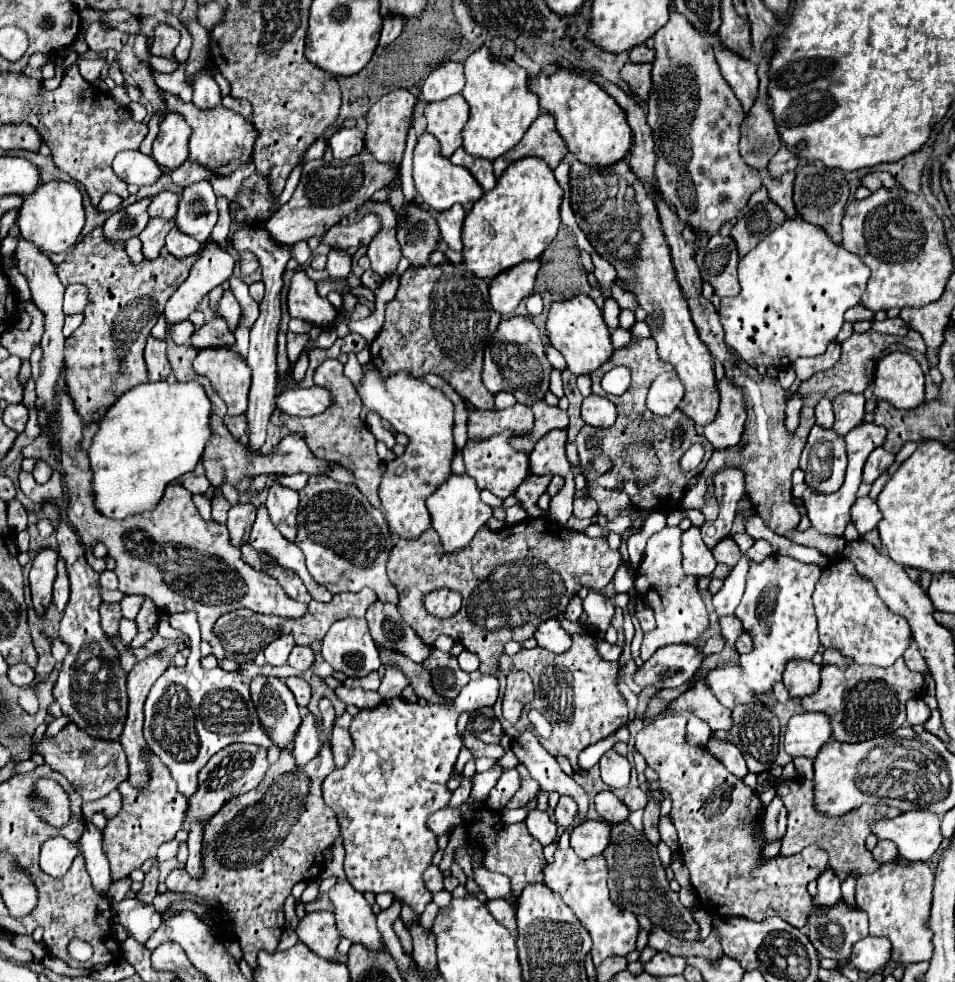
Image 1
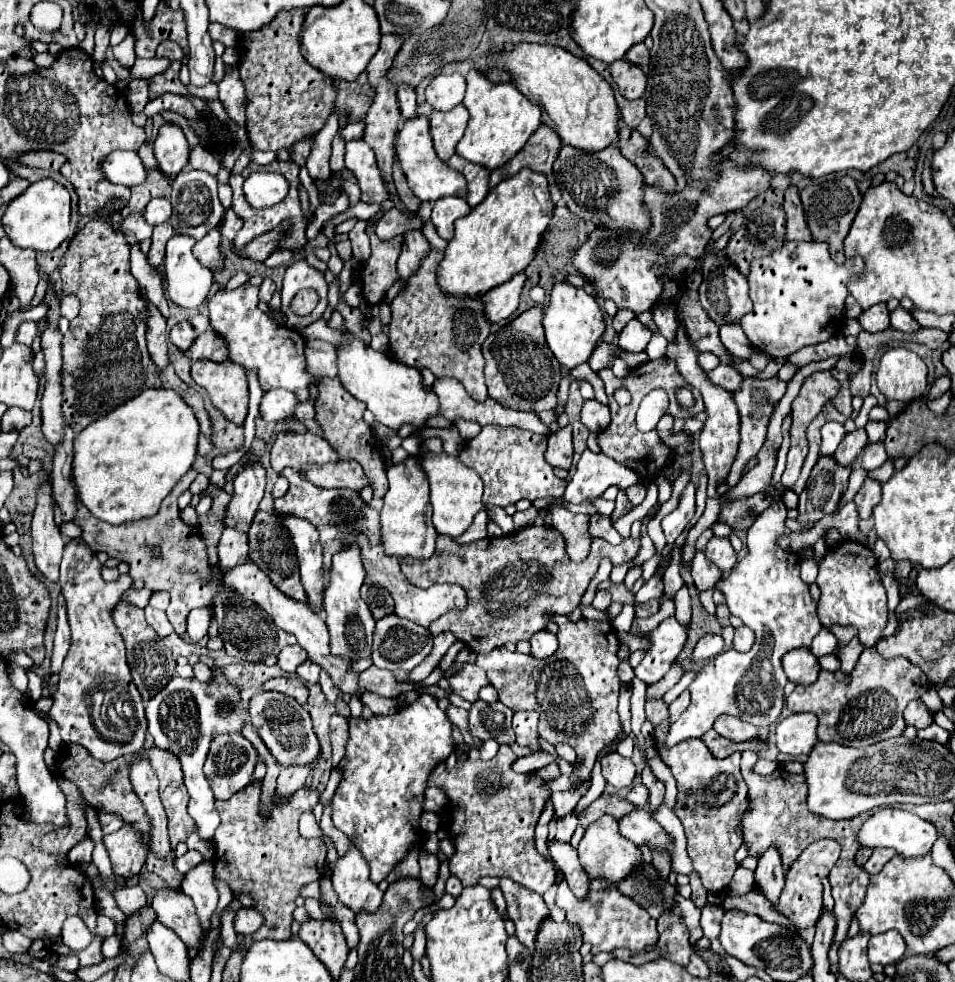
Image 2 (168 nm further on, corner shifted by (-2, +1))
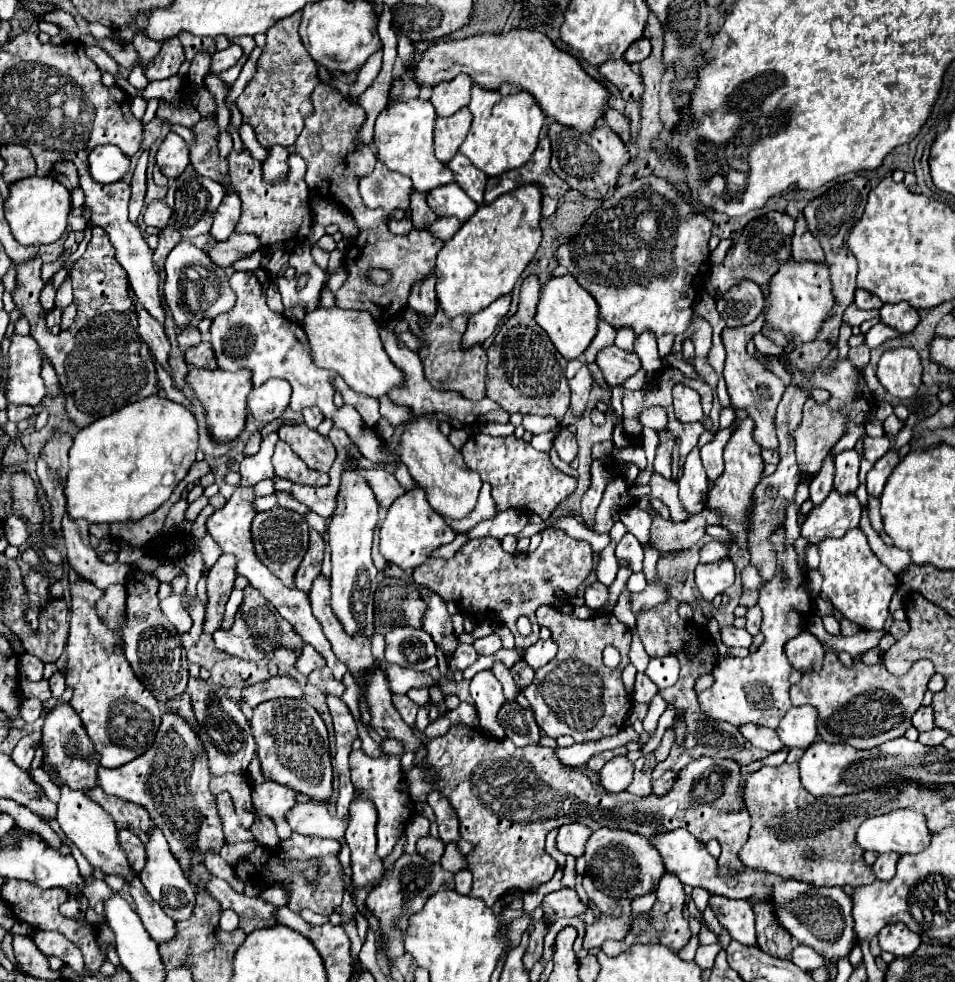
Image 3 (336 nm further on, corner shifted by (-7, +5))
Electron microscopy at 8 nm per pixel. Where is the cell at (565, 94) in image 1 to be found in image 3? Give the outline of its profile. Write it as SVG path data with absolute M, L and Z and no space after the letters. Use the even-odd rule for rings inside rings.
M518 29L504 35L482 33L462 41L432 45L416 61L412 73L420 85L438 85L460 73L470 75L472 81L484 89L498 89L502 81L516 83L536 99L548 117L554 117L560 125L568 125L584 133L596 129L596 123L606 113L610 101L608 89L600 81L592 79L574 55L558 49L548 37L544 37L544 33L528 29Z

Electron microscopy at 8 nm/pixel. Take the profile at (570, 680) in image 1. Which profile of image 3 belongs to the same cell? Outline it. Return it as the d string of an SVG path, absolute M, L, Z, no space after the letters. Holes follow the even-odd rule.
M544 605L537 609L536 617L541 627L548 627L552 631L552 639L560 647L558 655L548 665L536 669L534 681L522 687L524 697L534 707L536 717L540 717L544 735L552 739L570 735L576 739L576 743L616 735L628 709L632 707L632 701L626 695L620 679L620 673L628 663L632 641L630 629L612 613L600 613L582 621L572 613L564 615L558 609ZM608 645L616 647L622 655L622 663L616 669L610 669L602 663L602 651Z

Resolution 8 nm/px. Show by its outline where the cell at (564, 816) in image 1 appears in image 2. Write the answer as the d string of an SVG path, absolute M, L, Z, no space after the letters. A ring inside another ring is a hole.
M569 813L569 815L565 815L563 819L557 821L557 837L555 839L563 841L563 843L569 843L575 829L577 829L577 817L573 813Z

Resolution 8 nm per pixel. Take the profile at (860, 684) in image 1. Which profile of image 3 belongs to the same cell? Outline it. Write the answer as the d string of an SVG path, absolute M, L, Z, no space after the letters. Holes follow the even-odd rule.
M826 653L822 671L804 673L802 681L790 687L792 705L814 705L818 709L818 735L828 743L846 743L856 749L872 749L884 741L902 737L912 725L912 713L922 705L922 697L934 665L920 659L904 677L892 677L884 663L852 665L846 669L836 653Z

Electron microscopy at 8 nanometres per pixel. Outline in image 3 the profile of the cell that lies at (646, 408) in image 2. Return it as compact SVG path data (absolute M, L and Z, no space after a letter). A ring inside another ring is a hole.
M650 407L646 411L642 411L640 415L640 423L644 427L650 427L654 431L660 431L668 425L668 417L666 417L666 409L664 407Z

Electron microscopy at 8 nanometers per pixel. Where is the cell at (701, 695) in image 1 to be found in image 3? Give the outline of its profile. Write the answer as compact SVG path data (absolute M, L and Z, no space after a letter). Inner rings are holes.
M742 725L738 727L738 731L754 745L754 747L760 747L760 749L766 749L766 751L780 751L784 747L784 743L780 741L778 733L768 729L768 727L760 727L760 725Z

